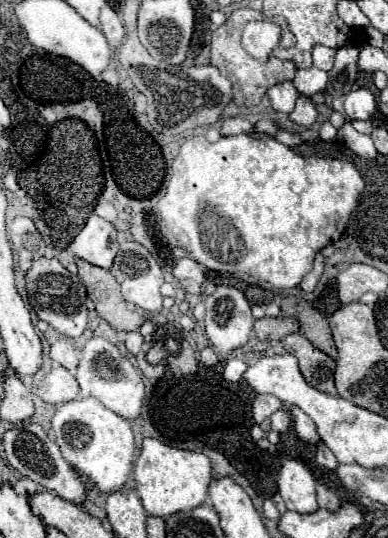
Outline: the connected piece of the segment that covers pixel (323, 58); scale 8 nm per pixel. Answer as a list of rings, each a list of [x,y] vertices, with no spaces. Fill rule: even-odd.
[[[315,47],[313,49],[313,65],[323,69],[323,71],[329,71],[333,67],[333,59],[335,59],[337,51],[331,49],[331,47]]]

